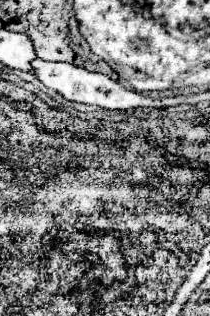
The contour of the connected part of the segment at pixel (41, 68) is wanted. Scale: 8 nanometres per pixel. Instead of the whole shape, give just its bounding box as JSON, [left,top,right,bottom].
[33,58,173,110]

